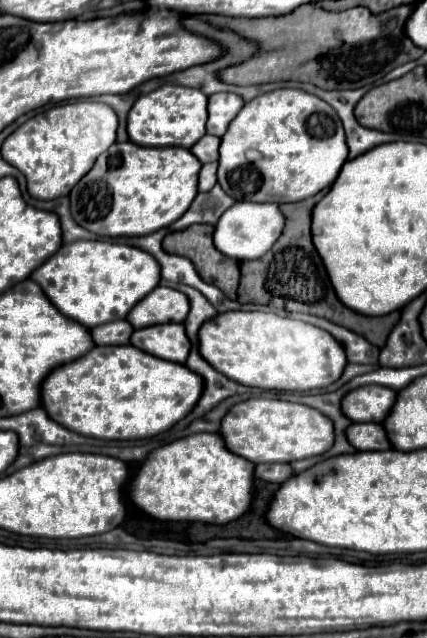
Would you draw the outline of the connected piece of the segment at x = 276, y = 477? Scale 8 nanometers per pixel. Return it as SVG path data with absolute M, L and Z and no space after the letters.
M261 463L257 465L257 479L265 479L269 483L285 483L293 475L289 463Z

